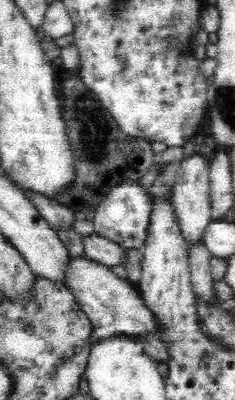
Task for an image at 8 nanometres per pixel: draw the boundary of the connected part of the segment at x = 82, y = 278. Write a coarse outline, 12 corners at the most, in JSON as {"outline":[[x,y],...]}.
{"outline":[[69,255],[62,284],[93,324],[91,345],[158,333],[135,285]]}

